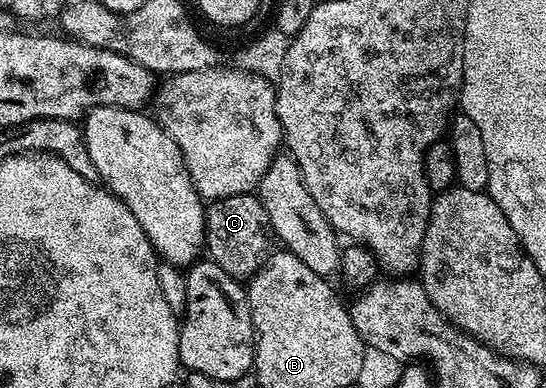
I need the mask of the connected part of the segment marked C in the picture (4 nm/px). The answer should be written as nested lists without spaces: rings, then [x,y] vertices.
[[[255,194],[235,195],[211,200],[204,212],[204,251],[222,273],[237,281],[257,275],[274,253],[274,236],[262,201]]]

